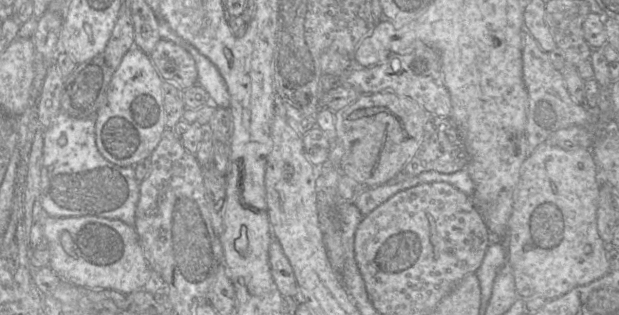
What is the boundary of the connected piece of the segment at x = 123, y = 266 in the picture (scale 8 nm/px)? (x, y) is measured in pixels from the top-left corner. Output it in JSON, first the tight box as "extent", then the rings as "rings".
{"extent":[43,216,152,294],"rings":[[[45,216],[43,236],[50,251],[50,268],[62,279],[78,287],[103,288],[123,294],[143,289],[152,269],[147,263],[135,227],[121,220],[98,216]]]}

